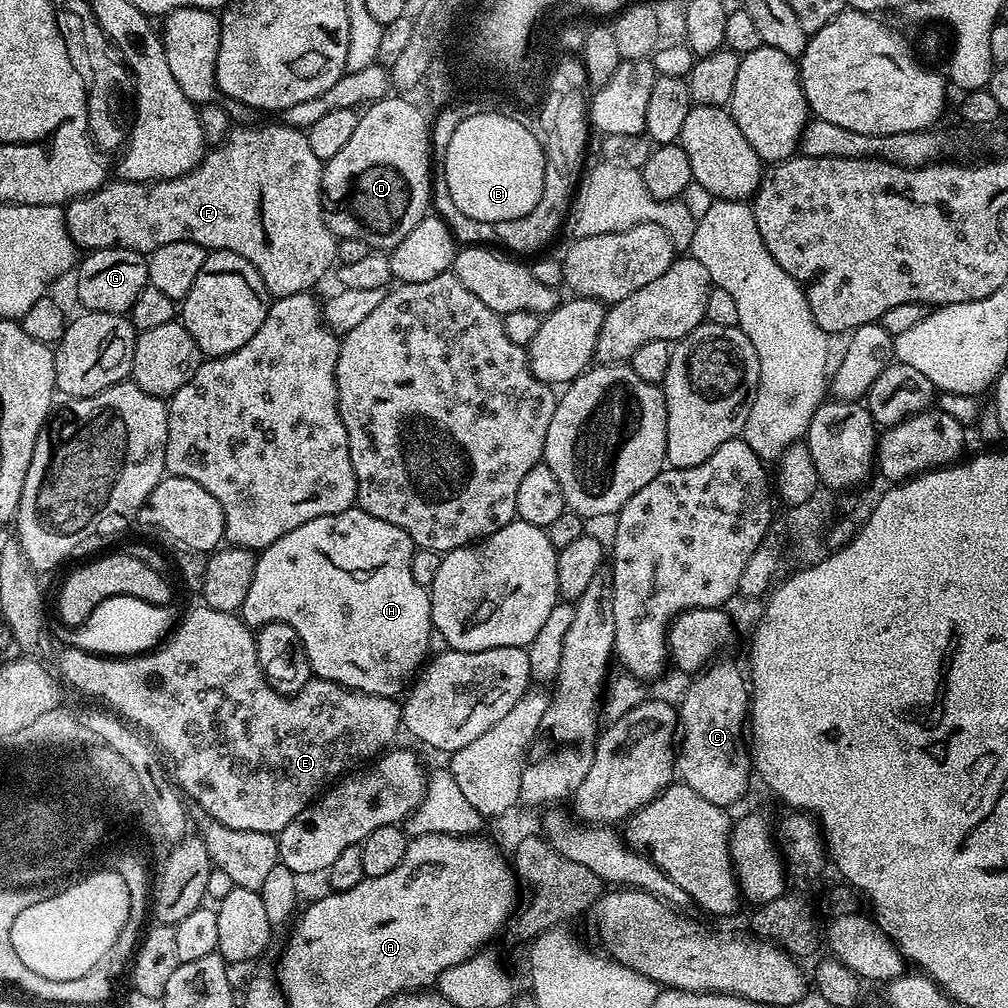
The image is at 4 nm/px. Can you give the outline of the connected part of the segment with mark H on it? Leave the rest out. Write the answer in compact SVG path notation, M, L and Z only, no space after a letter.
M359 506L347 508L342 514L330 514L322 518L314 518L310 522L302 522L298 530L290 530L290 534L282 534L278 542L274 542L257 555L254 582L250 582L250 594L246 594L246 602L240 608L238 615L253 630L259 630L262 625L270 622L286 622L286 626L294 626L298 638L302 638L302 646L308 665L312 668L313 677L341 684L342 687L350 688L353 692L364 692L367 696L399 697L399 692L403 693L421 671L429 655L427 642L433 630L432 598L429 589L418 586L418 582L414 582L410 574L413 551L414 545L406 530L398 530L398 526L390 526L390 522L382 522L382 518L374 518Z

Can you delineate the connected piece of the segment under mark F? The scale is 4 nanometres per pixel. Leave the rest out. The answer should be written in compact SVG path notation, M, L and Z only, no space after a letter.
M277 122L277 124L260 124L257 128L240 127L244 126L233 127L224 141L209 147L205 151L204 157L200 159L200 164L194 166L194 170L190 170L178 178L154 180L151 182L134 182L133 180L116 178L113 179L113 184L112 181L106 182L97 192L91 192L89 196L80 196L77 200L68 201L64 208L64 221L77 249L125 248L126 250L151 254L154 250L158 250L158 246L166 246L166 242L189 240L195 244L201 244L206 250L242 254L242 258L246 258L250 262L250 266L254 266L254 270L258 270L258 274L266 286L269 297L279 298L315 289L315 284L331 270L332 264L334 268L334 265L337 263L336 245L338 243L338 237L329 230L328 224L324 221L324 197L322 195L324 164L318 158L318 154L314 154L314 150L310 150L307 131L292 128L283 122Z

